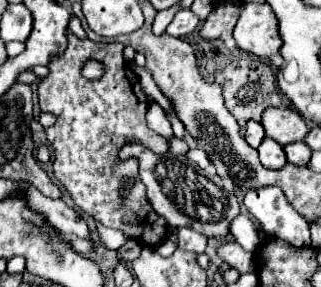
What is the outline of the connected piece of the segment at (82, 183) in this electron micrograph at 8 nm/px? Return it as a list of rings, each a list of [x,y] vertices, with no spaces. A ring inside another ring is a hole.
[[[69,31],[67,51],[49,63],[49,75],[39,85],[39,105],[41,111],[55,113],[57,117],[55,125],[45,131],[53,149],[53,175],[71,193],[75,205],[105,227],[121,229],[147,245],[163,241],[167,223],[147,209],[146,190],[139,177],[137,160],[120,162],[117,157],[129,139],[137,139],[158,155],[167,153],[167,141],[145,123],[149,99],[141,91],[131,65],[123,59],[123,45],[79,39]],[[87,59],[97,59],[105,65],[101,79],[87,81],[81,77],[81,67]],[[125,177],[131,177],[134,183],[129,197],[121,199],[119,185]]]

